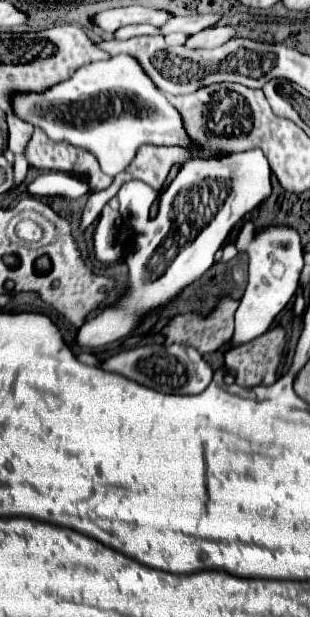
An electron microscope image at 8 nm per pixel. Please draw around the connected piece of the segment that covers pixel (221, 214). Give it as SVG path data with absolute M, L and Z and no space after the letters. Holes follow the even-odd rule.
M260 148L246 150L240 154L230 154L230 156L226 156L226 160L206 162L206 160L192 158L186 164L182 164L176 178L162 192L156 192L152 186L138 182L138 180L124 182L122 188L118 190L120 212L130 214L130 222L132 222L134 230L138 232L134 252L130 252L130 256L126 256L126 266L130 268L130 278L128 278L130 288L112 306L102 308L102 312L98 312L94 318L86 320L86 324L78 330L78 344L94 348L94 346L110 344L110 342L130 334L138 326L140 318L146 312L170 302L176 294L180 294L182 288L186 288L188 284L198 280L214 264L214 254L224 248L232 230L244 218L244 214L248 214L262 200L266 200L270 190L272 190L270 166L268 166L268 160ZM154 202L158 202L158 214L150 216Z

